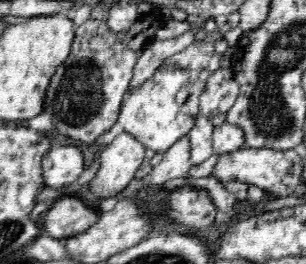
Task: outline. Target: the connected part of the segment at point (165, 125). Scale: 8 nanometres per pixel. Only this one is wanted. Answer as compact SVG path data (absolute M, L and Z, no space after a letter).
M211 39L195 40L185 50L173 54L163 60L159 68L155 70L149 80L145 80L141 86L130 92L122 103L118 117L119 124L124 132L131 134L145 149L164 154L173 144L179 143L195 127L196 119L200 116L200 97L210 72L220 67L221 55L215 52Z

